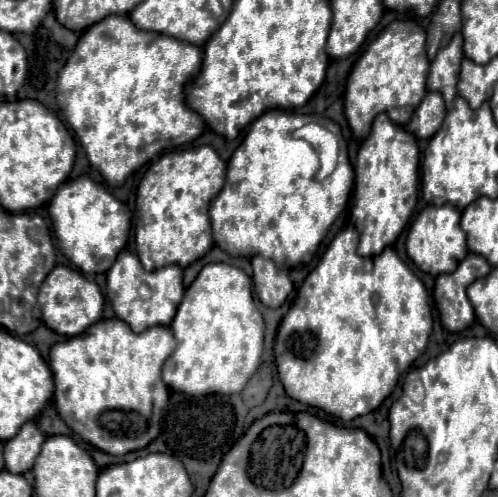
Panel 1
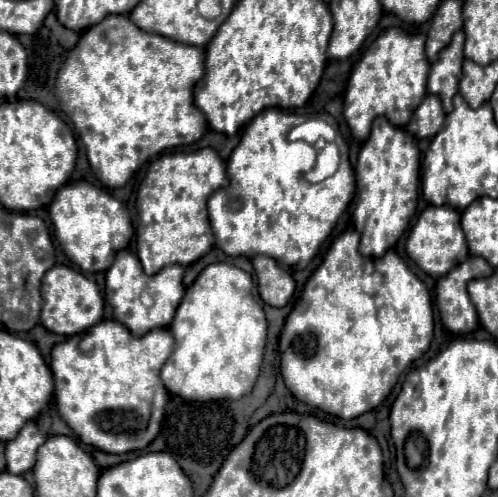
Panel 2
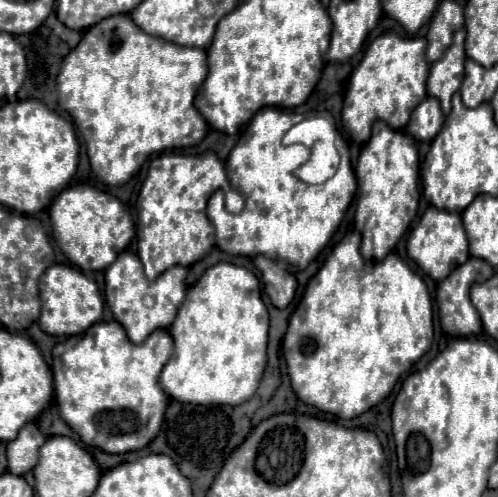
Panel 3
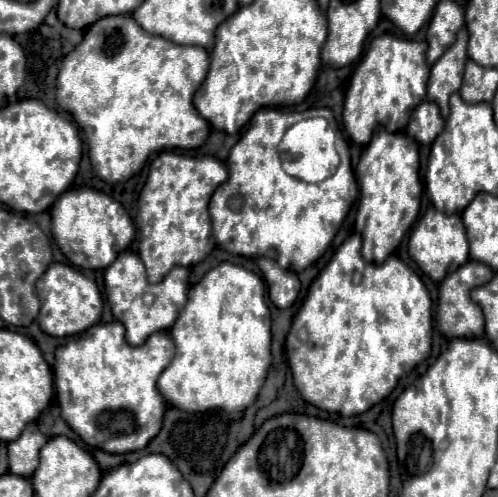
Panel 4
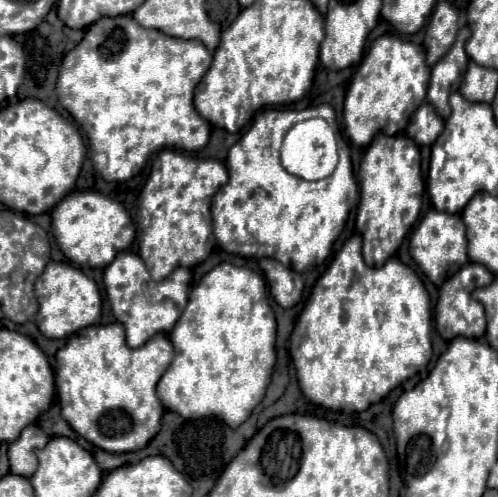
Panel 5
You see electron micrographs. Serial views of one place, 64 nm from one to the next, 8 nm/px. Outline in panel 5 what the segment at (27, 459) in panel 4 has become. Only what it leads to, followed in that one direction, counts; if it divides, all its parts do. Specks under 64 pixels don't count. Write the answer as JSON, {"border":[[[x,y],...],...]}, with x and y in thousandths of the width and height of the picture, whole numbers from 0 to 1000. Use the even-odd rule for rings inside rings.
{"border":[[[72,853],[48,861],[40,881],[28,885],[16,901],[20,950],[60,962],[76,938],[76,905],[84,905],[96,893],[96,885],[100,881]]]}

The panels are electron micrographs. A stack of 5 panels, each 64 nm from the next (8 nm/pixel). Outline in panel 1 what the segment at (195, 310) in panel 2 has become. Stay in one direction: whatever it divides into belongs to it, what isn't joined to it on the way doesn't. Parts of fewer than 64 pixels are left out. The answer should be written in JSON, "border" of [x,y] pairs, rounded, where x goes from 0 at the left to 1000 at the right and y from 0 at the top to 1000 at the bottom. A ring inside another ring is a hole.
{"border":[[[414,531],[373,584],[341,660],[357,696],[329,728],[325,765],[353,789],[378,797],[482,793],[522,736],[530,640],[506,604],[506,563],[474,535]]]}

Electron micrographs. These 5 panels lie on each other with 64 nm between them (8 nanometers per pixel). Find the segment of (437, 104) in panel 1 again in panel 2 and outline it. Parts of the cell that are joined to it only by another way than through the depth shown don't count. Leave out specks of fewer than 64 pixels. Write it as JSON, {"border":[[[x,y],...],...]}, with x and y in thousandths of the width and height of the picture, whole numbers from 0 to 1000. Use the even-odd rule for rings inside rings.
{"border":[[[859,189],[851,197],[851,205],[835,217],[823,249],[815,254],[815,262],[835,274],[839,282],[847,278],[867,278],[876,274],[876,266],[884,266],[888,249],[892,249],[892,221],[888,221],[888,209],[884,209],[884,197],[880,193],[867,193]]]}

